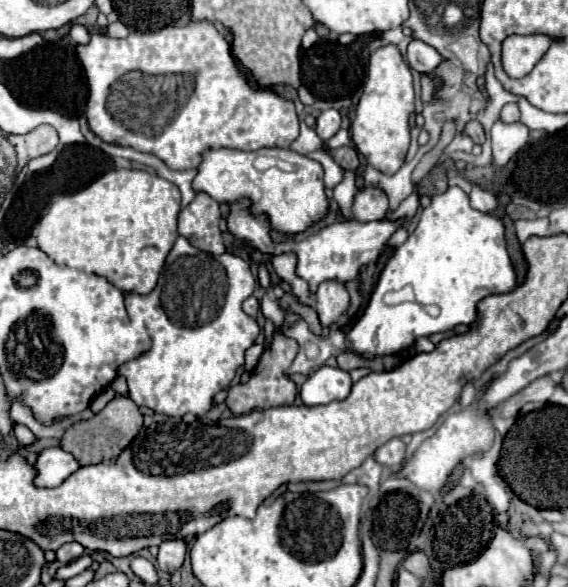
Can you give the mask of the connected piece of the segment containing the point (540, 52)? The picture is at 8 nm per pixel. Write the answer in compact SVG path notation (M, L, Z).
M511 35L502 43L504 71L511 78L521 78L532 71L552 43L546 35Z

